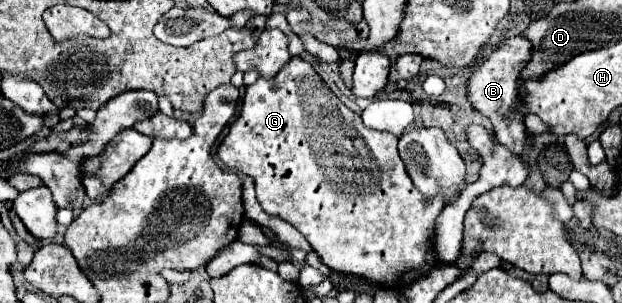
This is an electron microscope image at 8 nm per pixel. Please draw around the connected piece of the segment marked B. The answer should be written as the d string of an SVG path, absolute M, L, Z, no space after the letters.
M511 35L503 41L497 43L497 49L487 55L487 59L477 67L477 71L471 75L467 81L467 99L469 103L483 113L495 127L497 141L505 141L505 147L509 147L515 153L523 153L527 149L527 131L523 125L523 115L517 111L517 81L521 75L521 69L531 61L531 51L533 45L527 41L527 37L521 35Z

